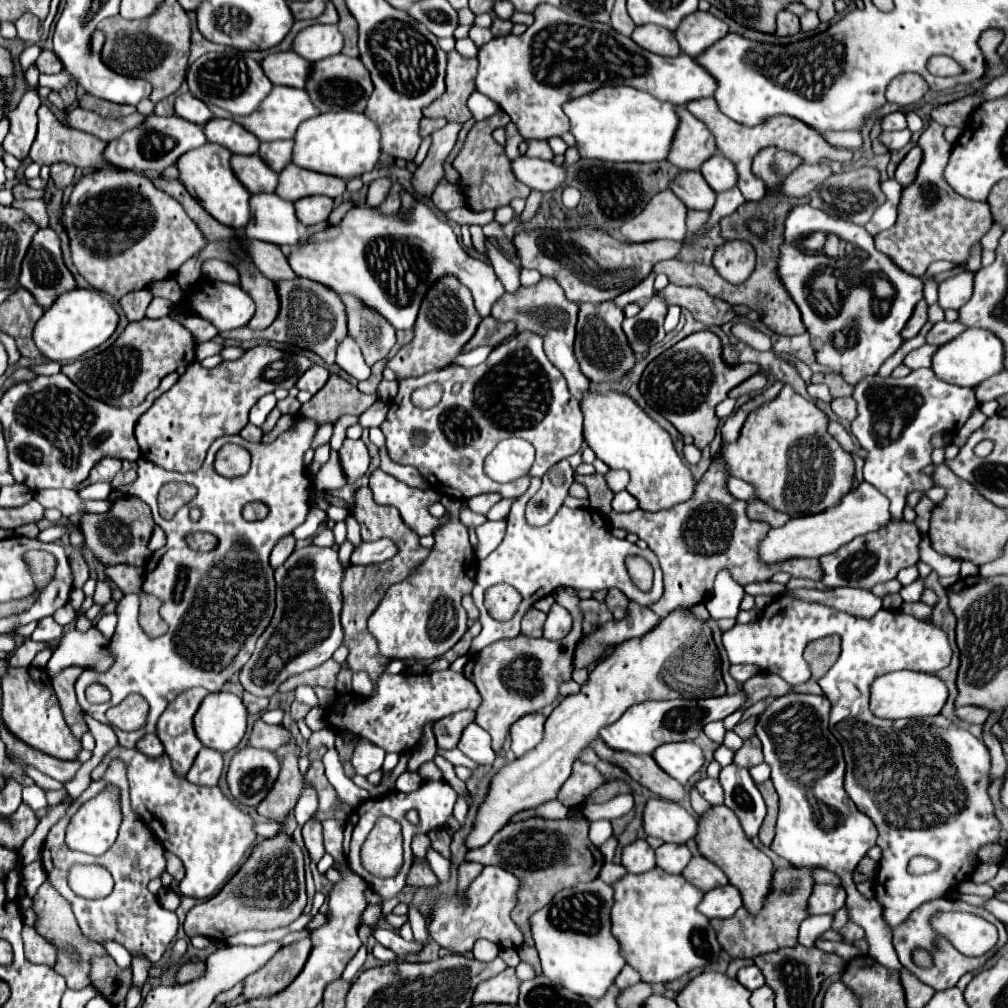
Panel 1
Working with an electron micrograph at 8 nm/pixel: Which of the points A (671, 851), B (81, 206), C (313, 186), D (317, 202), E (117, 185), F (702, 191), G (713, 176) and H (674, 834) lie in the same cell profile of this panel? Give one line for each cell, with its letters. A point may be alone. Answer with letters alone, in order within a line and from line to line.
A
B E
C
D
F
G
H

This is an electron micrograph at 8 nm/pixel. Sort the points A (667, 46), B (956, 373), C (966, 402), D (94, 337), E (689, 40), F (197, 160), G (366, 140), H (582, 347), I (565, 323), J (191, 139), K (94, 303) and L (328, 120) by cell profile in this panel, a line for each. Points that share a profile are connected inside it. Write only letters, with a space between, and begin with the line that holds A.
A
B
C
D K
E
F
G L
H
I
J

